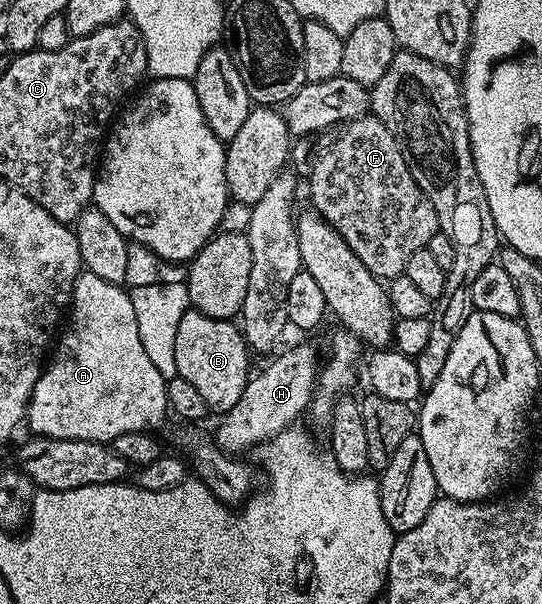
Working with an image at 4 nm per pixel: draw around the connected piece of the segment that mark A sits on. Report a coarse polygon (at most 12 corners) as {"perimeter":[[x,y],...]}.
{"perimeter":[[83,270],[30,433],[158,431],[166,383],[129,292]]}

